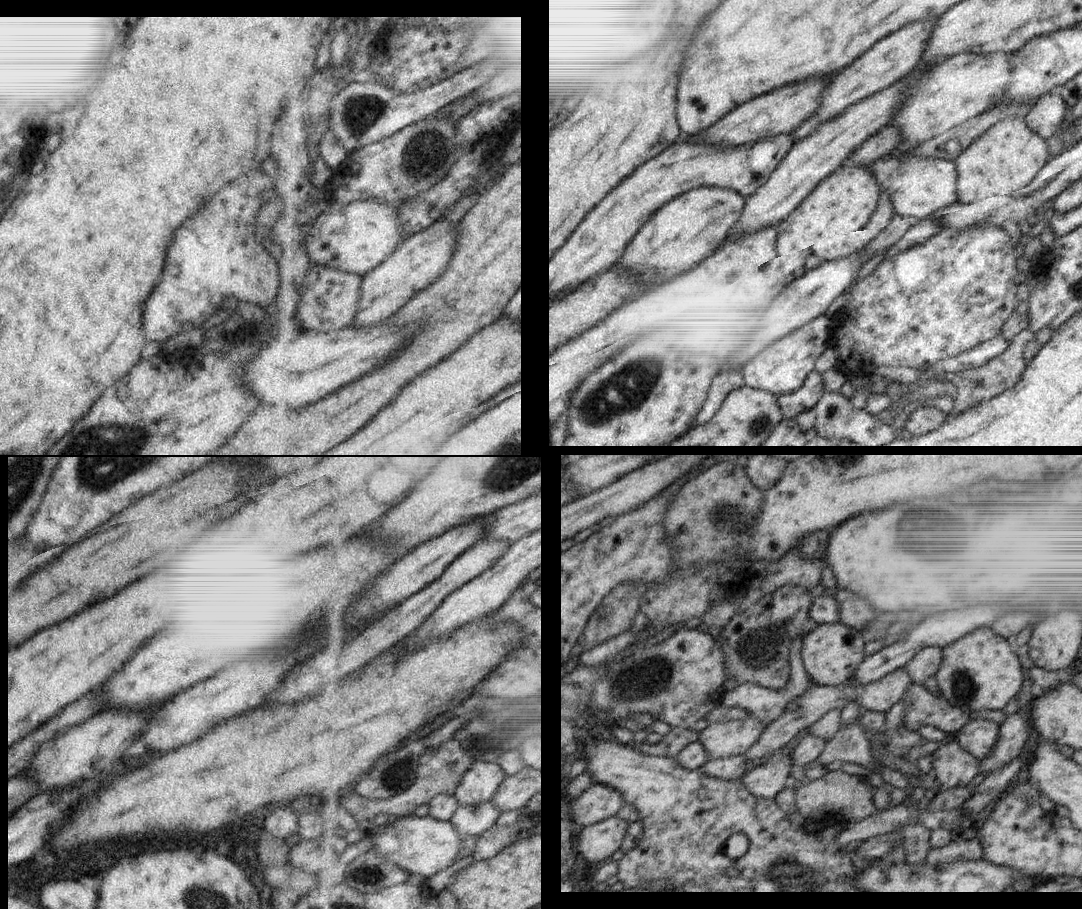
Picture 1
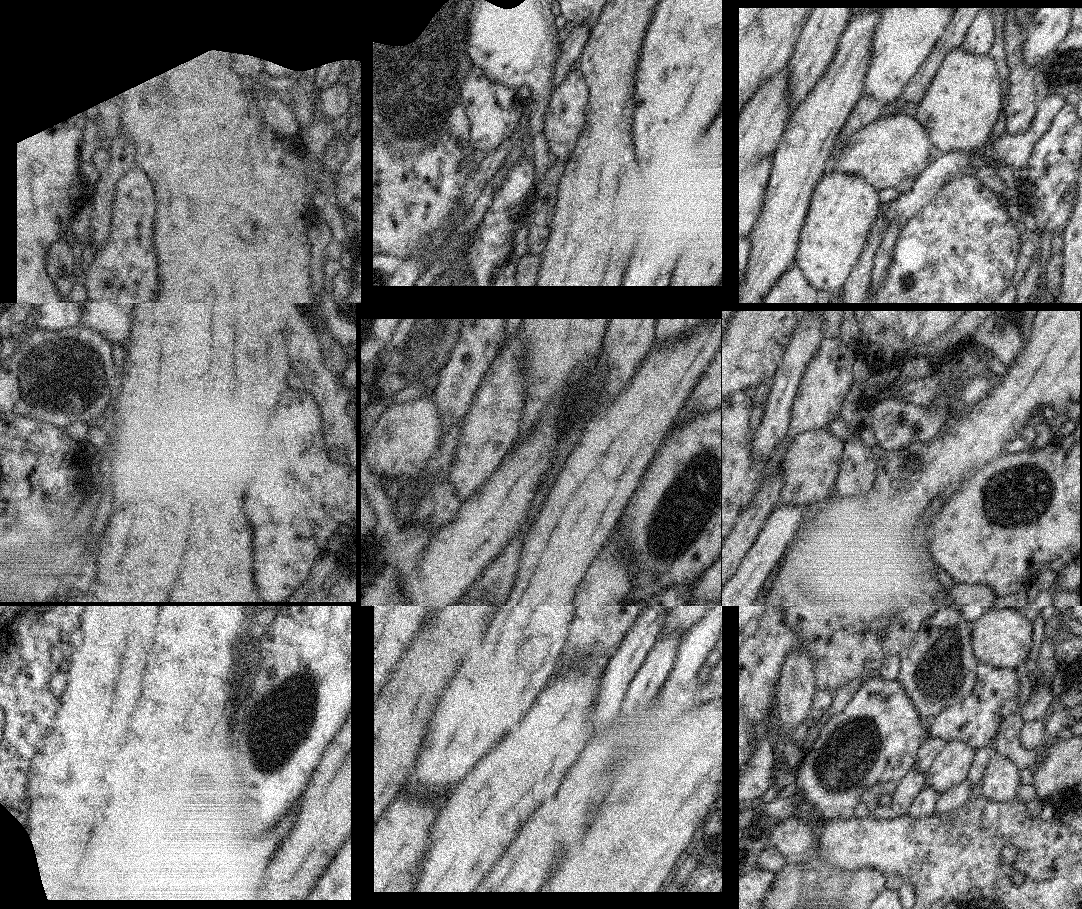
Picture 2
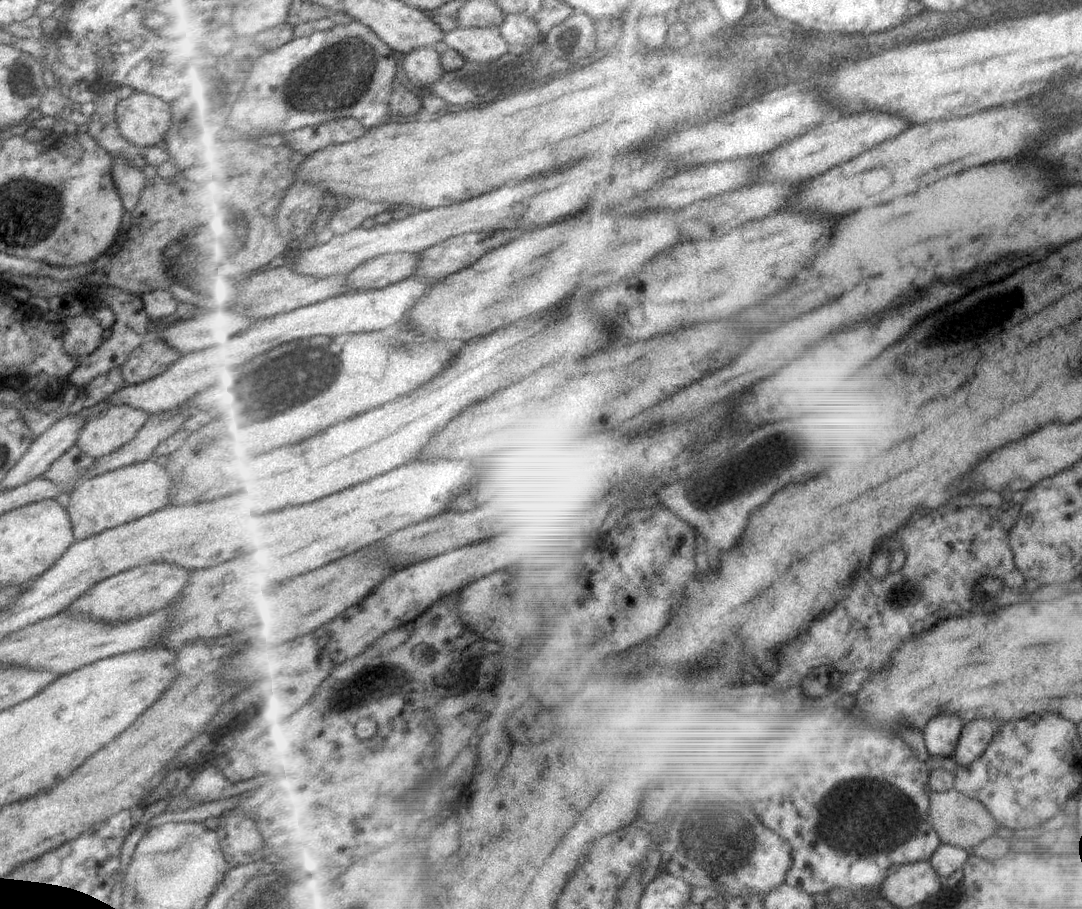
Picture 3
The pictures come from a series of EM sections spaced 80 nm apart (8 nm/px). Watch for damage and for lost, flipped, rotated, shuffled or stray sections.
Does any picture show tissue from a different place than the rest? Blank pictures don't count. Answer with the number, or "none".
none

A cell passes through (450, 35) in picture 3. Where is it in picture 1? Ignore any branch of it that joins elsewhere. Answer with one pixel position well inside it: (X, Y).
(479, 785)

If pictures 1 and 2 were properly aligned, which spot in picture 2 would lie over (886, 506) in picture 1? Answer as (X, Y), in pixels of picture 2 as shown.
(968, 492)

